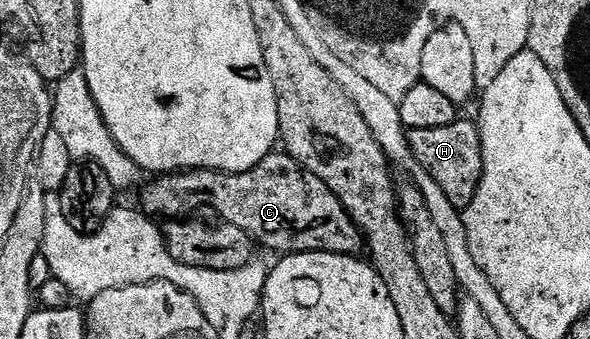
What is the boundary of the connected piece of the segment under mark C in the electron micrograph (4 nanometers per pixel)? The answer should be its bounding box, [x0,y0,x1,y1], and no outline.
[139,154,362,257]

